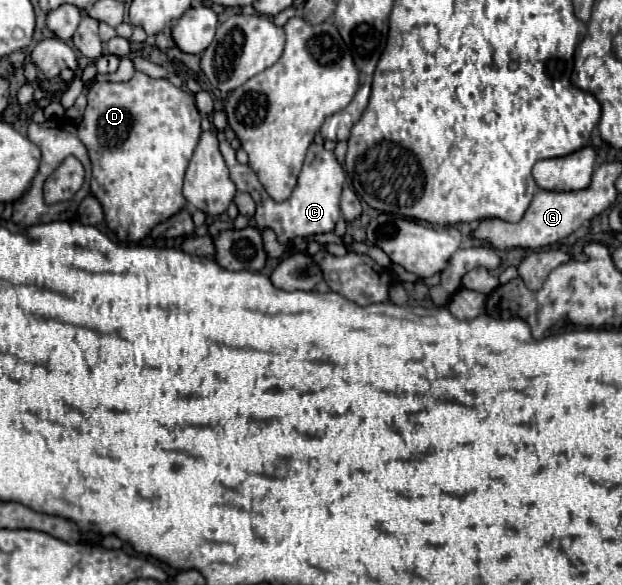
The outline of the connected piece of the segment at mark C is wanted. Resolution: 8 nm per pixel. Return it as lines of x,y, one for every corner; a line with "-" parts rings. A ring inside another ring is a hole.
227,141
221,143
221,153
227,161
231,179
237,185
237,189
247,191
253,197
253,201
257,203
257,213
255,213
257,229
265,229
265,227
273,229
281,243
287,243
295,237
309,237
309,235
315,235
315,233
327,233
327,231
335,229
335,223
341,217
339,199
341,199
341,187
343,187
343,181
345,181
345,171
339,165
339,161
335,159
333,151
327,151
317,143
313,143
309,147
303,169
299,173
299,183
297,183
293,195
283,203
275,203
269,197
269,193
265,191
265,187
257,179
255,171
249,165
241,165
235,159
235,149

